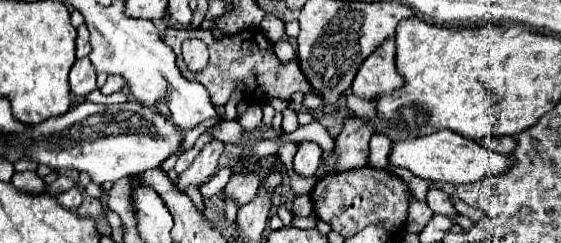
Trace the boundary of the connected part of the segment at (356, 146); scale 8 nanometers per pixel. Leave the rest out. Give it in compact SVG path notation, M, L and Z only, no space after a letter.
M353 118L347 126L343 126L343 132L337 136L337 142L335 142L335 150L339 156L337 172L363 168L367 164L371 134L373 134L373 128L359 118Z

